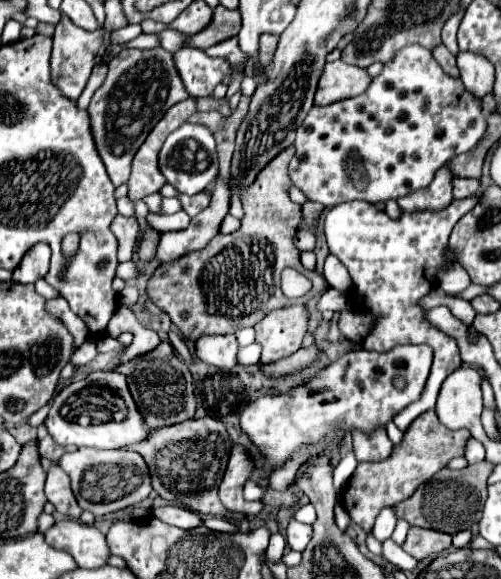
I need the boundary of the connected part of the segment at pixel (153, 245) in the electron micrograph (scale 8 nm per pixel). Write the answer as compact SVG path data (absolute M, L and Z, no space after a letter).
M145 226L141 230L141 238L139 238L139 250L137 250L137 258L141 262L149 262L153 256L155 256L155 250L157 250L157 244L159 244L159 238L161 238L163 232L159 232L157 228L153 226Z

